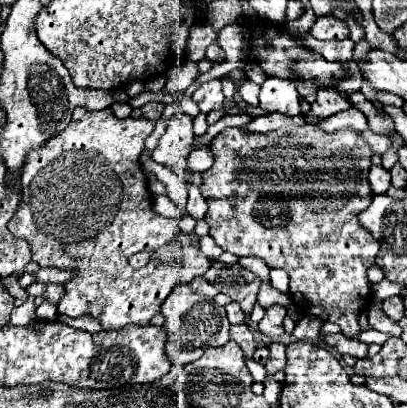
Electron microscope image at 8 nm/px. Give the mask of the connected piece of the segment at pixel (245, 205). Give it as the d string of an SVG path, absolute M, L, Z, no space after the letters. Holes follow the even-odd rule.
M286 126L286 128L278 128L270 134L252 134L252 132L246 132L242 128L226 128L222 130L212 142L210 142L210 150L214 154L214 166L202 174L204 178L204 184L200 186L202 190L202 196L208 200L208 214L206 214L206 222L210 226L210 236L214 238L214 242L224 250L224 252L232 252L236 256L260 256L270 268L282 268L288 272L290 276L290 296L292 296L292 302L294 306L298 308L298 312L302 314L308 314L308 316L316 316L320 320L330 320L334 324L340 326L340 332L348 338L356 338L362 328L358 324L358 318L360 314L368 308L370 300L372 300L372 284L370 280L366 278L366 270L374 264L376 256L378 256L378 250L380 250L380 244L378 240L374 240L374 236L362 228L362 224L358 222L358 214L362 210L366 210L374 198L374 192L368 184L368 172L370 172L370 166L372 166L372 150L368 146L368 142L352 128L342 128L342 130L336 130L336 132L326 132L318 126ZM330 204L334 204L332 208L336 208L336 212L330 212L326 210Z

